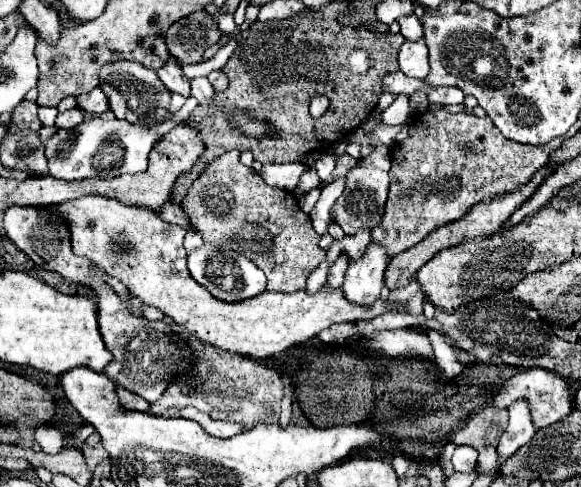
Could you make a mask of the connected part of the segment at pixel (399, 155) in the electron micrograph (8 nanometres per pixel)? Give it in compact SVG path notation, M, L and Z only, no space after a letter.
M445 108L425 110L409 120L409 138L391 148L391 170L389 170L389 198L385 204L385 216L377 230L371 230L371 242L381 244L387 256L397 256L407 248L421 242L429 232L463 218L475 204L517 192L529 182L529 178L549 162L549 154L563 144L565 136L555 138L547 144L521 144L505 138L491 122L489 116L477 118L475 114L451 114Z

